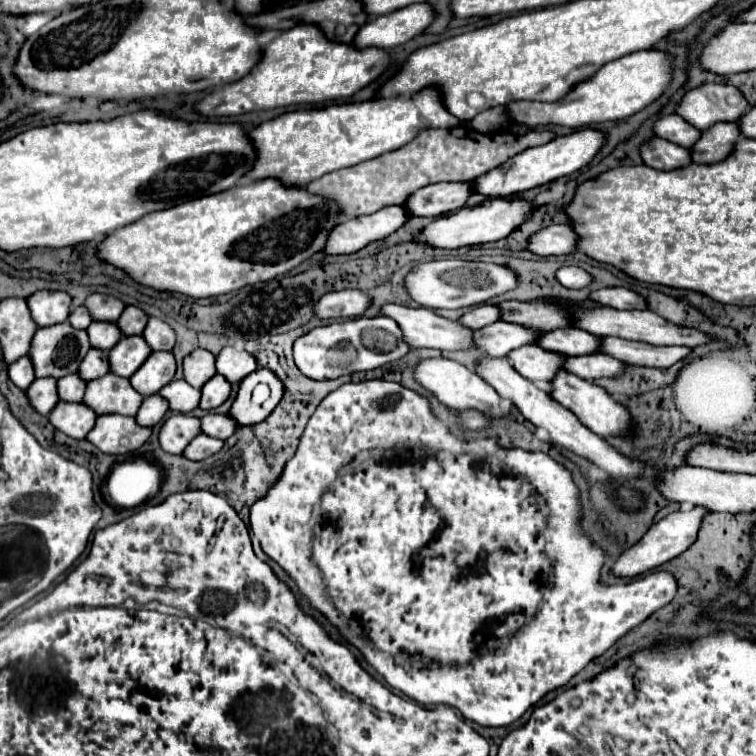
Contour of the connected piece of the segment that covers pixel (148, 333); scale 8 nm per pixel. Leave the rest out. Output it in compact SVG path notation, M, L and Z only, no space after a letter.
M149 318L143 330L143 338L151 346L151 350L173 350L177 336L175 330L161 318Z

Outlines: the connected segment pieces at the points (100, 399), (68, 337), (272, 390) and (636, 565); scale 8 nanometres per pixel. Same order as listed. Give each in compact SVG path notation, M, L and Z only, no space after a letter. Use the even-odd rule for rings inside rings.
M109 372L103 378L87 382L83 402L91 406L97 414L135 416L143 402L143 396L133 390L127 378L119 378L117 374Z
M69 322L39 328L29 350L35 366L35 376L61 378L65 374L77 372L89 348L91 344L87 332L75 330Z
M259 368L243 378L237 398L229 414L239 422L239 426L253 426L263 422L283 396L283 382L273 370ZM259 388L259 394L255 394Z
M693 506L691 510L679 510L679 512L673 512L673 514L665 516L663 520L653 524L647 530L647 534L635 546L631 546L627 552L621 554L621 558L611 568L613 574L631 578L631 576L643 574L647 570L653 570L661 564L665 564L667 560L679 556L681 552L685 552L697 540L697 530L701 528L701 522L707 514L709 514L709 510L703 510L703 506Z

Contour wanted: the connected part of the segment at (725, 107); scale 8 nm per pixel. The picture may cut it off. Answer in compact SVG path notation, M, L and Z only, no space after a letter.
M703 84L683 96L677 114L695 128L707 130L717 122L737 122L747 108L749 102L739 88L731 84Z

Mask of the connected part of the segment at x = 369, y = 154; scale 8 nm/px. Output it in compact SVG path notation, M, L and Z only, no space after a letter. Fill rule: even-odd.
M435 86L415 94L399 94L395 98L375 98L325 108L299 108L251 130L249 138L259 150L259 160L247 176L255 180L273 176L291 186L307 186L311 180L321 178L327 172L355 166L389 150L397 150L423 130L457 126L461 126L461 120L443 106Z

